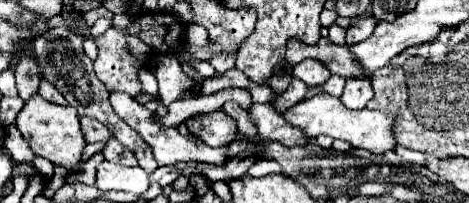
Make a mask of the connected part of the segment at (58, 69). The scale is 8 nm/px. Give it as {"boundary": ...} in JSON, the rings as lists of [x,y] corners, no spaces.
{"boundary":[[[71,26],[47,30],[43,36],[35,38],[35,56],[39,56],[39,60],[43,60],[43,78],[47,82],[51,82],[65,96],[69,106],[77,108],[79,116],[89,116],[89,118],[103,122],[117,140],[121,140],[131,152],[135,152],[139,166],[147,174],[151,174],[159,168],[159,164],[155,164],[151,146],[143,144],[143,140],[139,140],[139,134],[133,134],[131,128],[127,128],[127,124],[123,120],[119,120],[119,116],[115,116],[115,112],[107,100],[109,92],[107,92],[107,88],[103,88],[103,82],[97,80],[95,72],[93,72],[93,62],[83,52],[83,36],[79,32],[75,32]]]}

